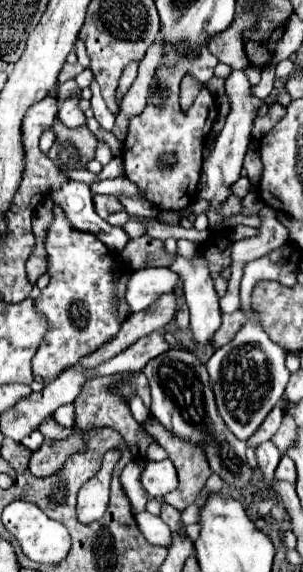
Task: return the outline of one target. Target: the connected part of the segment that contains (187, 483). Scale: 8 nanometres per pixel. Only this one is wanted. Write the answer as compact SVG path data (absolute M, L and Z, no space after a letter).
M157 419L145 423L145 429L169 453L169 459L179 473L179 487L163 499L183 511L197 499L211 475L211 469L203 459L203 451L199 451L199 447L187 447L187 443L179 443L179 439L175 439L175 435L171 435Z

